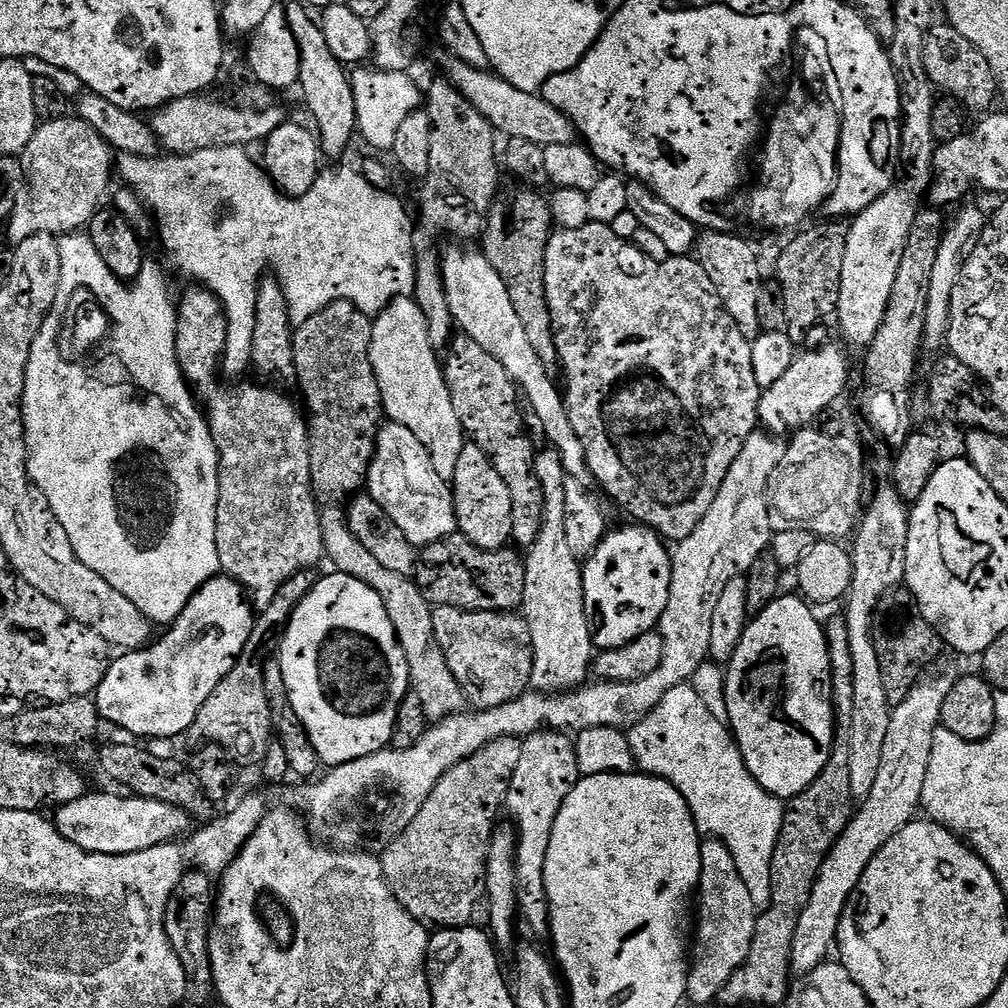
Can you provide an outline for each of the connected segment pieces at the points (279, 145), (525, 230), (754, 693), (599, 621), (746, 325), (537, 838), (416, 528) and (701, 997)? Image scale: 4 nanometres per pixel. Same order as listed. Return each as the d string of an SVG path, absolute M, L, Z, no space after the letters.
M300 4L287 5L284 12L300 55L298 89L300 88L301 94L304 95L304 104L308 107L313 122L316 123L320 144L316 141L315 134L300 124L291 122L279 124L274 134L270 134L267 140L263 141L262 167L283 195L295 198L306 195L310 186L314 186L316 175L322 171L320 148L328 156L340 156L347 150L352 136L354 140L358 129L349 73L345 65L340 64L336 55L330 50L326 34L322 34L317 17L315 15L312 17Z
M528 186L516 188L509 196L501 195L492 205L488 223L482 233L482 251L484 257L498 270L506 291L510 293L510 302L526 330L534 354L542 358L542 366L551 373L557 371L560 356L556 352L556 343L550 322L550 306L546 302L546 246L554 231L548 196L539 196Z
M781 594L766 606L766 610L751 617L734 658L726 665L728 677L724 680L726 723L736 737L742 758L756 781L781 802L787 802L806 790L806 786L822 774L832 753L834 739L832 671L824 624L816 621L809 601L796 596Z
M631 527L609 531L594 554L582 564L586 618L596 650L626 646L634 638L653 631L670 598L672 552L669 545L651 528Z
M704 230L699 233L694 252L698 257L702 270L706 270L710 282L714 282L714 290L718 298L722 298L722 306L730 318L742 330L747 340L757 340L761 334L758 322L758 290L765 282L765 273L760 273L760 256L756 248L744 236L735 236L729 230Z
M541 730L523 737L520 749L522 759L514 769L512 781L508 784L506 812L516 829L516 873L518 874L519 915L528 923L528 928L536 936L547 937L548 895L546 894L546 858L550 850L550 834L554 834L554 822L562 802L580 781L578 754L571 735L560 730Z
M385 422L380 425L380 433L376 436L376 453L372 459L372 465L368 471L368 479L366 481L367 495L374 498L374 502L378 502L378 506L382 506L382 510L386 510L386 514L390 514L390 518L394 518L394 522L398 522L398 530L402 530L402 534L406 534L408 541L416 547L417 550L438 542L442 538L453 535L457 531L456 527L456 511L454 510L454 502L452 501L452 489L449 481L438 478L438 470L434 470L434 462L430 462L430 454L426 454L426 446L422 446L422 442L418 442L418 438L414 438L414 434L410 434L410 430L406 430L406 426L401 424L393 424Z
M708 838L700 846L700 887L698 889L698 923L694 928L694 951L690 956L688 970L687 1003L708 1004L719 1001L722 990L730 978L744 965L750 954L750 946L756 933L756 917L758 909L754 906L754 898L750 898L750 890L746 882L742 882L742 874L738 872L738 862L734 854L720 840Z

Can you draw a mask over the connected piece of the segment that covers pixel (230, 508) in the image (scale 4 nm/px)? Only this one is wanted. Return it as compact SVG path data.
M192 286L184 297L179 297L176 357L185 380L206 409L220 459L216 515L220 571L238 581L250 593L251 603L262 610L270 606L286 578L315 569L315 564L325 559L324 535L320 508L312 493L305 417L299 407L296 409L272 388L259 388L256 384L240 384L237 388L220 385L216 368L218 372L227 337L224 305L214 293L203 286Z

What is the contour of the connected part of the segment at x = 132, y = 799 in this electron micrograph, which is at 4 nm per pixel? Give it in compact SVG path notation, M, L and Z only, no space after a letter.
M92 790L77 801L66 802L55 809L56 829L62 834L62 838L74 842L74 846L82 846L84 852L92 852L96 856L121 856L150 850L159 844L175 841L180 838L176 836L183 837L189 831L190 817L183 808L157 800L144 800L131 794L120 795L124 796Z

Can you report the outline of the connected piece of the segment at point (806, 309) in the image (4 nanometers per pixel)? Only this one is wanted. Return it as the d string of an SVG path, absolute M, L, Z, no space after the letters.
M824 223L828 224L816 224L813 228L805 227L797 231L793 235L797 236L781 250L780 257L776 260L774 278L782 286L782 294L786 294L786 331L797 346L803 345L811 328L818 327L827 316L835 317L838 306L848 224Z

